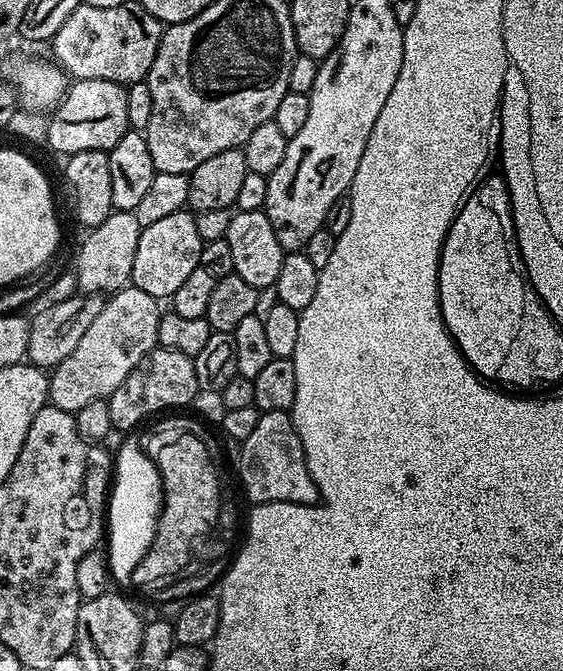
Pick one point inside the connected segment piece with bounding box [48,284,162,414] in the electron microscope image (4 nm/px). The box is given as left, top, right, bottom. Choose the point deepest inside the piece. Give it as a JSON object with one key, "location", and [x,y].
{"location":[124,332]}

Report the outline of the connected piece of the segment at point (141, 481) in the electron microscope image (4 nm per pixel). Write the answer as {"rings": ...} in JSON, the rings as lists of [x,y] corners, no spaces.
{"rings":[[[124,440],[120,449],[114,452],[114,475],[110,485],[106,517],[106,555],[109,569],[120,586],[127,585],[132,579],[138,562],[148,552],[156,533],[156,523],[160,517],[160,506],[164,503],[164,487],[160,485],[160,471],[156,469],[156,461],[148,456],[132,440]]]}

